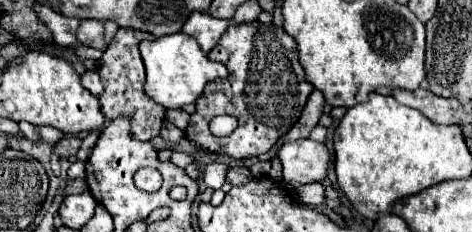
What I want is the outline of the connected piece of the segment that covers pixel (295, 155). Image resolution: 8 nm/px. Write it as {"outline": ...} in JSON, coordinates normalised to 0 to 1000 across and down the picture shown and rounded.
{"outline":[[[653,591],[602,616],[589,651],[589,677],[602,711],[602,780],[619,806],[686,772],[699,694],[691,625]]]}

